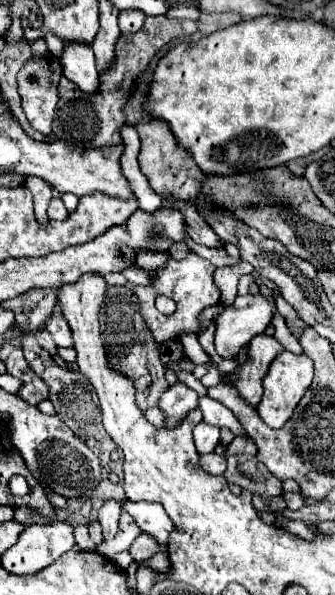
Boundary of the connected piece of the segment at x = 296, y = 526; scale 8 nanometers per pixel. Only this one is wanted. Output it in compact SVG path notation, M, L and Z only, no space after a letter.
M288 522L286 526L284 526L288 532L292 532L292 534L296 534L296 536L300 536L300 538L304 538L304 540L314 540L314 534L306 528L306 524L304 522Z

